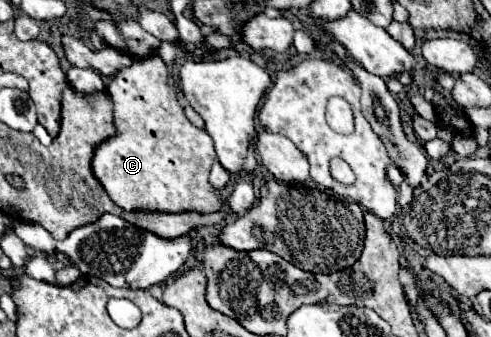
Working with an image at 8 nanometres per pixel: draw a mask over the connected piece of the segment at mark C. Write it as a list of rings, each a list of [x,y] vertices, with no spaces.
[[[153,55],[145,61],[135,61],[131,67],[117,71],[117,75],[107,83],[107,93],[113,99],[115,109],[115,127],[117,135],[103,141],[93,157],[93,173],[111,195],[111,199],[127,211],[147,209],[163,213],[213,213],[223,209],[223,199],[219,191],[209,185],[209,171],[215,161],[215,149],[211,137],[197,129],[183,113],[183,107],[177,101],[175,87],[169,81],[169,69],[165,63]]]

